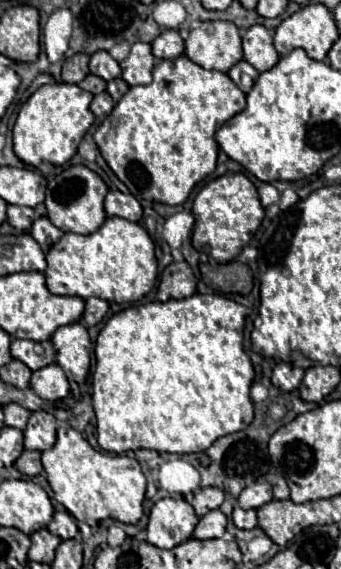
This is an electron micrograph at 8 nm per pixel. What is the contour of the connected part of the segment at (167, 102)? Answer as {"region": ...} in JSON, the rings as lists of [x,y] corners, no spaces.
{"region":[[[181,55],[159,61],[149,85],[131,87],[97,127],[93,139],[107,165],[135,197],[181,205],[193,187],[215,171],[219,153],[215,131],[243,107],[245,93],[227,73],[207,71]]]}

